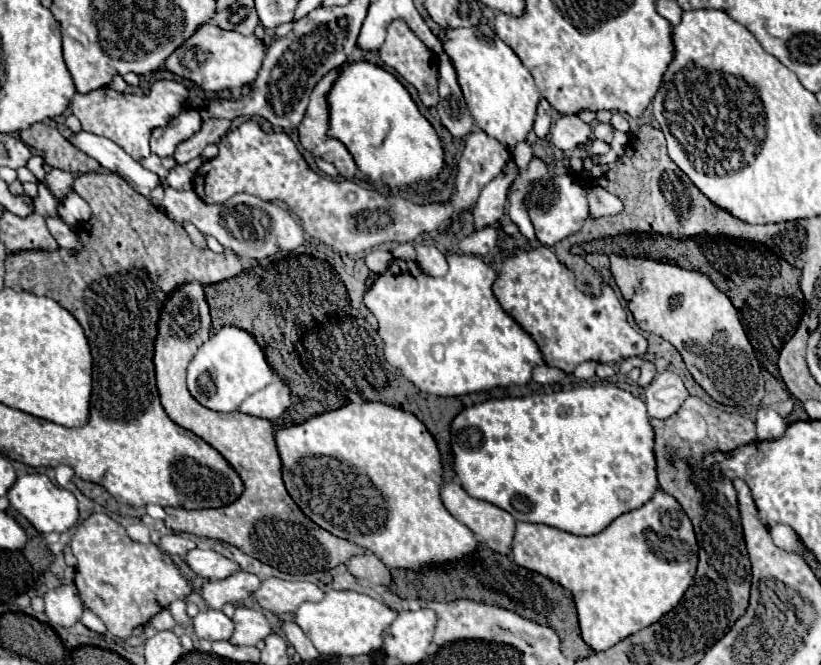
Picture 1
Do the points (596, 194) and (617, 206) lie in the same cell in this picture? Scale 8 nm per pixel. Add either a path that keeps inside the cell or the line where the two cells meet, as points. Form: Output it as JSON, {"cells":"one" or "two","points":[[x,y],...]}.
{"cells":"one","points":[[613,204]]}

